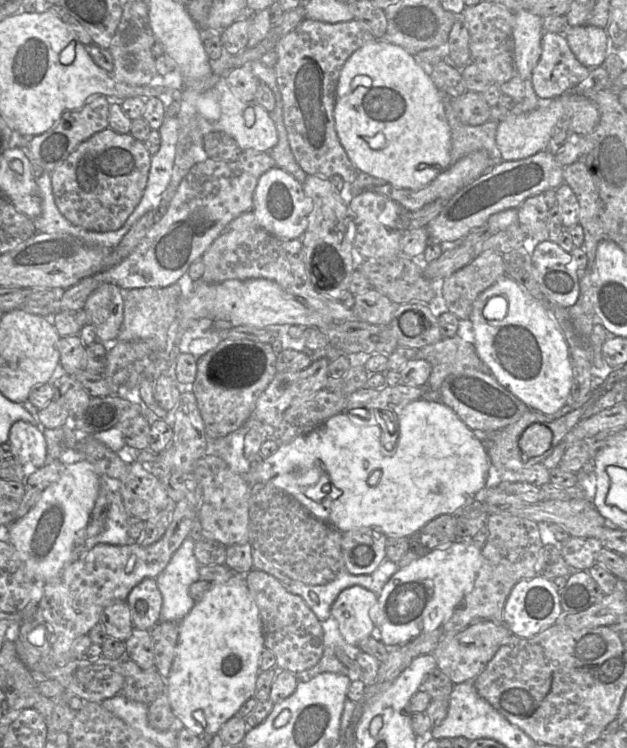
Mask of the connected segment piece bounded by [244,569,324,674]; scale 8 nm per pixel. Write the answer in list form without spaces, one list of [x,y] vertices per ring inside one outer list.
[[[251,569],[244,579],[258,609],[264,646],[275,655],[275,668],[293,674],[312,668],[324,650],[322,626],[315,614],[301,597],[287,592],[276,578],[263,571]]]

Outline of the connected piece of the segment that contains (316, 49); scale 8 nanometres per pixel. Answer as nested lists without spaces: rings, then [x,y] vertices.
[[[304,19],[276,45],[278,60],[273,67],[282,98],[284,125],[292,154],[307,175],[330,178],[340,175],[353,182],[359,170],[349,159],[335,128],[334,108],[342,67],[361,46],[376,41],[370,28],[358,20],[325,23]]]

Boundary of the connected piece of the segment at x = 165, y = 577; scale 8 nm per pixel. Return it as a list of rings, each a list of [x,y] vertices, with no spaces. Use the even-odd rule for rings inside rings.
[[[185,538],[155,579],[162,596],[160,621],[180,622],[196,603],[189,594],[190,586],[200,580],[194,544],[191,538]]]

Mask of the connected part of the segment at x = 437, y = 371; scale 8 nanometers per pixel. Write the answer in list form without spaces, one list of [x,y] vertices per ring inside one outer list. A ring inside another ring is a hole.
[[[457,335],[442,338],[435,344],[419,349],[415,359],[423,359],[431,364],[432,372],[425,384],[439,393],[445,379],[454,372],[465,369],[488,372],[486,365],[478,357],[474,345],[465,342]]]

